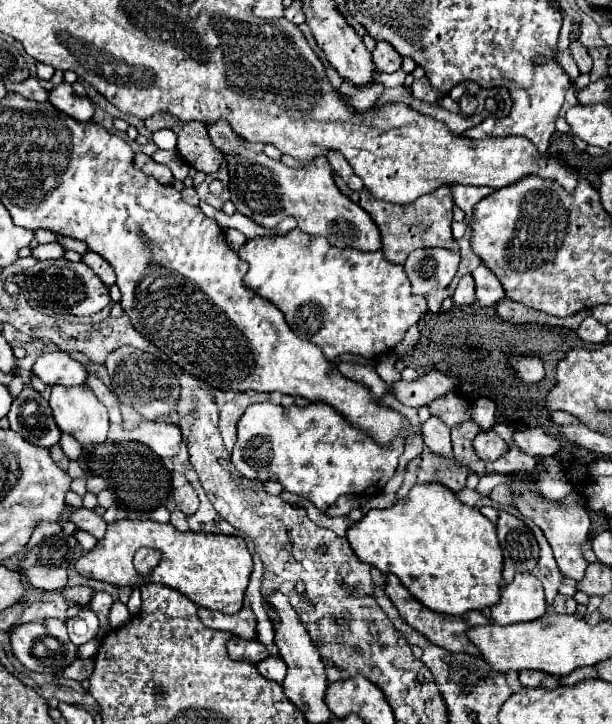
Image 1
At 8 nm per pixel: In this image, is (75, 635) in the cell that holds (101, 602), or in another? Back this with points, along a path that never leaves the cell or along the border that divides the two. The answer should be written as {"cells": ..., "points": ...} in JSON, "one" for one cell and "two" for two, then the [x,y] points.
{"cells":"two","points":[[88,607],[89,609],[91,609],[91,611],[94,611],[96,613],[96,616],[99,618],[98,638]]}

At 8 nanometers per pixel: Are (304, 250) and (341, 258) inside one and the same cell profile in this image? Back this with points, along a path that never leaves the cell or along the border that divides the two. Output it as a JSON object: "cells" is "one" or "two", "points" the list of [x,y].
{"cells":"one","points":[[325,270]]}

